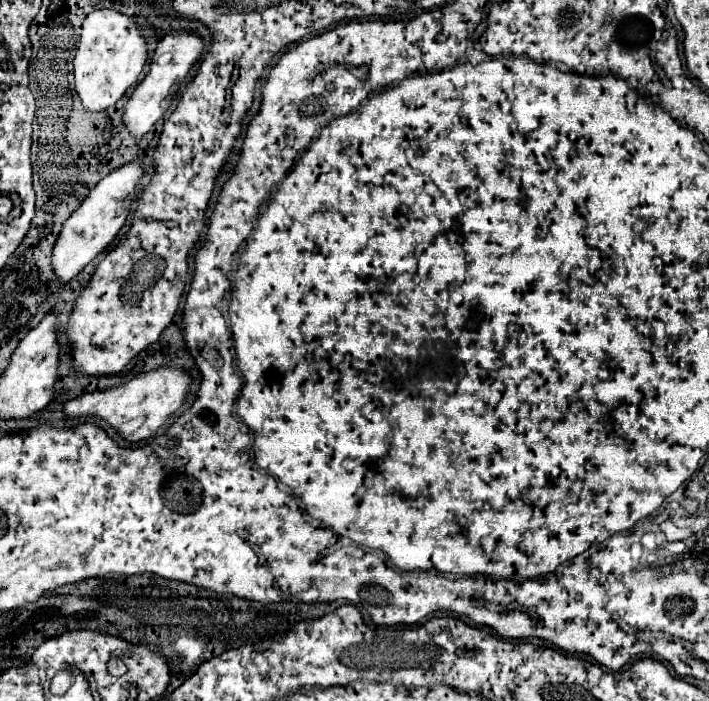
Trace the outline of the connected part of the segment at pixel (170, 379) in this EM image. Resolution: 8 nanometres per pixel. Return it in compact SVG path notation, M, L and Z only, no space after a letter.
M162 367L154 369L150 373L140 373L132 381L108 389L108 391L96 391L96 393L84 393L64 405L64 417L76 419L82 415L104 419L108 425L112 425L126 441L138 443L150 439L158 427L184 403L188 389L190 389L190 375L182 369L174 367Z

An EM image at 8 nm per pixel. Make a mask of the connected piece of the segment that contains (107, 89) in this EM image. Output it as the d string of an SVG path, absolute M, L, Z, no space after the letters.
M112 9L92 11L80 27L80 41L74 57L74 85L82 107L94 113L116 105L116 101L140 81L146 55L146 41L130 17Z

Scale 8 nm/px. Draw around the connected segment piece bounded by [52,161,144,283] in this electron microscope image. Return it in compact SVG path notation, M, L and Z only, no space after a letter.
M132 161L128 165L122 165L120 169L112 171L108 177L104 177L80 203L80 207L70 215L70 219L64 223L52 251L52 271L60 283L68 283L74 279L90 261L94 261L116 237L120 227L126 221L128 207L134 199L138 179L144 177L144 167L138 161Z

